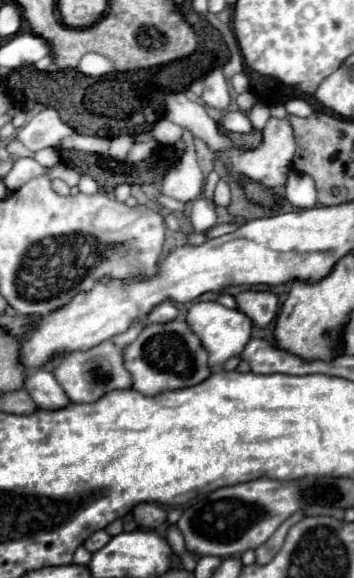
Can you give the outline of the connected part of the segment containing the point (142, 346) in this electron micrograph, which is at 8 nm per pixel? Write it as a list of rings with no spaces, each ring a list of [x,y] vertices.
[[[183,315],[163,325],[147,325],[125,351],[125,367],[133,377],[133,389],[147,397],[157,397],[159,393],[193,387],[205,381],[211,375],[207,359],[209,353],[201,347],[201,339],[189,331]]]

